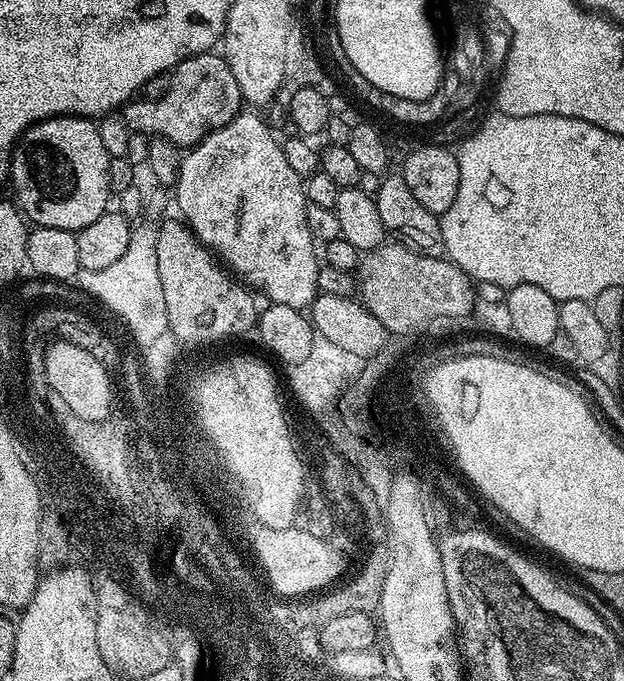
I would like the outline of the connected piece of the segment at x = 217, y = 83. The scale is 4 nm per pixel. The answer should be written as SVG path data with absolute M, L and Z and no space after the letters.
M209 50L197 56L188 56L176 68L173 68L170 75L170 90L158 101L145 100L143 98L133 99L124 105L122 115L124 124L133 133L147 136L149 138L160 137L176 145L180 150L190 150L196 144L201 144L211 132L226 126L242 111L242 97L238 78L234 78L234 70L227 59L223 60L220 56L215 56L215 51Z

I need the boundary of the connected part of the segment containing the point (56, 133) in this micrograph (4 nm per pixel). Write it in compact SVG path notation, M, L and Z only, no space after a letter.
M52 116L31 124L20 135L12 149L10 188L16 191L15 203L33 225L42 228L57 228L78 233L90 222L109 211L108 166L110 155L104 145L104 136L96 129L97 121L86 116Z

